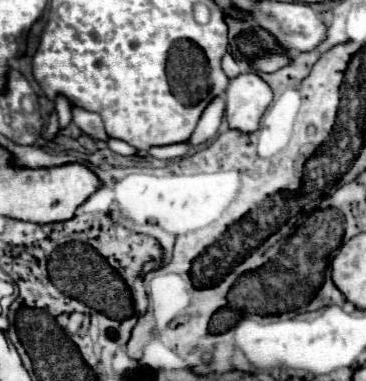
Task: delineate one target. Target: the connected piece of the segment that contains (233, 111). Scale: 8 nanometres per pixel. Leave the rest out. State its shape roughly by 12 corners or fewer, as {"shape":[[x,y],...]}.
{"shape":[[257,73],[229,81],[231,129],[253,133],[273,99]]}

